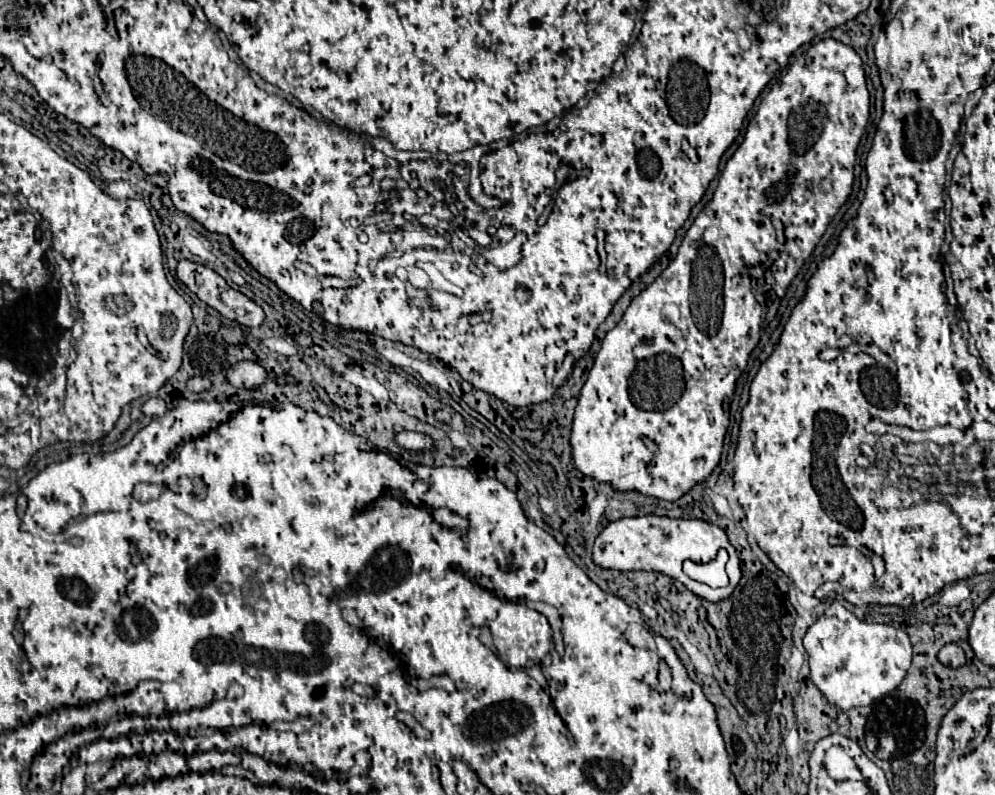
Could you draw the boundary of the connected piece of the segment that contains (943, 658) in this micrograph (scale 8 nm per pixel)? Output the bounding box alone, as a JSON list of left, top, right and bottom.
[938,643,966,667]

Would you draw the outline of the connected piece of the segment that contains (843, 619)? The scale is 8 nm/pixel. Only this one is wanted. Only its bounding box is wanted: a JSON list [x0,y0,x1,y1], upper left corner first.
[804,601,912,711]

